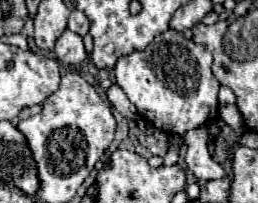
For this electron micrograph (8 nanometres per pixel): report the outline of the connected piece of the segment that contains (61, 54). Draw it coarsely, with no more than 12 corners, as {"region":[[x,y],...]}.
{"region":[[64,30],[54,54],[70,66],[86,58],[82,38]]}

